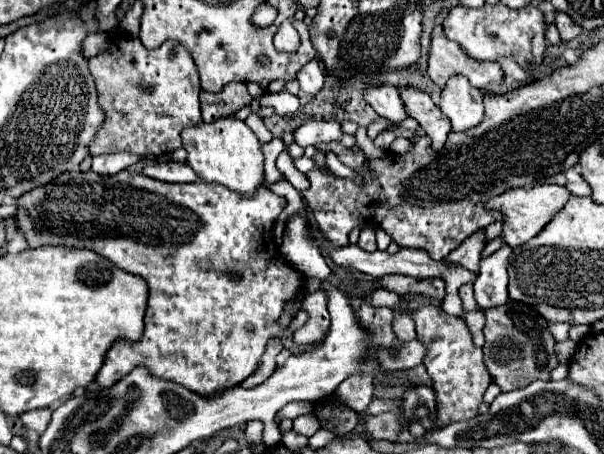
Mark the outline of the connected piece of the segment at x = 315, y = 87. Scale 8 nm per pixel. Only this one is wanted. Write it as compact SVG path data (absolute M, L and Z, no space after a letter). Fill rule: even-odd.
M313 59L307 65L303 65L303 69L297 73L297 81L301 85L301 91L315 97L323 89L323 81L325 81L325 75L323 75L323 69L319 67L319 61Z

